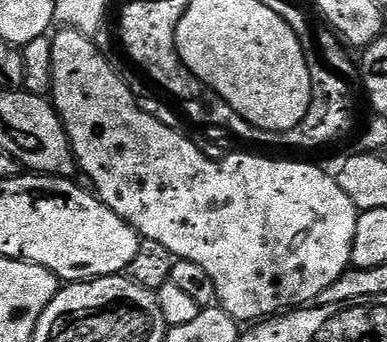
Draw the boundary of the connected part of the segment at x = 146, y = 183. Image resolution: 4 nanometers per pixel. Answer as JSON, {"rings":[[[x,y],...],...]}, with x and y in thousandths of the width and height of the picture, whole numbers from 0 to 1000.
{"rings":[[[176,76],[155,85],[150,105],[134,108],[132,129],[132,193],[137,196],[132,301],[155,339],[168,386],[178,398],[178,421],[189,430],[189,462],[202,494],[209,491],[230,512],[227,535],[245,553],[248,570],[258,573],[264,591],[307,637],[318,637],[372,699],[390,708],[413,708],[442,731],[442,743],[460,760],[504,766],[509,778],[525,778],[556,825],[561,851],[561,889],[581,912],[597,918],[615,942],[672,942],[687,930],[703,930],[739,906],[765,906],[780,895],[798,895],[817,880],[845,836],[855,836],[889,795],[904,792],[907,719],[917,696],[917,661],[928,614],[897,567],[876,544],[868,512],[837,503],[809,480],[786,480],[778,468],[693,468],[685,456],[651,456],[643,444],[602,444],[581,456],[571,471],[548,468],[527,456],[494,412],[478,398],[465,398],[447,374],[434,374],[416,351],[403,351],[385,327],[372,327],[354,307],[344,269],[313,237],[313,222],[271,178],[271,164],[238,129],[233,108],[217,94],[194,88]]]}

